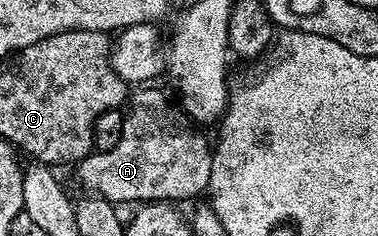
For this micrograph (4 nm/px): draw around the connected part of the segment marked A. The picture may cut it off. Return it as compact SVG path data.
M141 88L137 95L128 103L129 111L124 111L123 132L119 144L110 150L90 153L89 157L80 159L77 174L85 186L90 186L90 191L96 192L108 202L122 204L121 202L133 202L132 204L148 204L150 202L166 202L171 198L193 198L196 194L204 195L209 188L211 176L211 164L213 163L213 150L205 143L201 134L196 134L190 123L153 88Z

